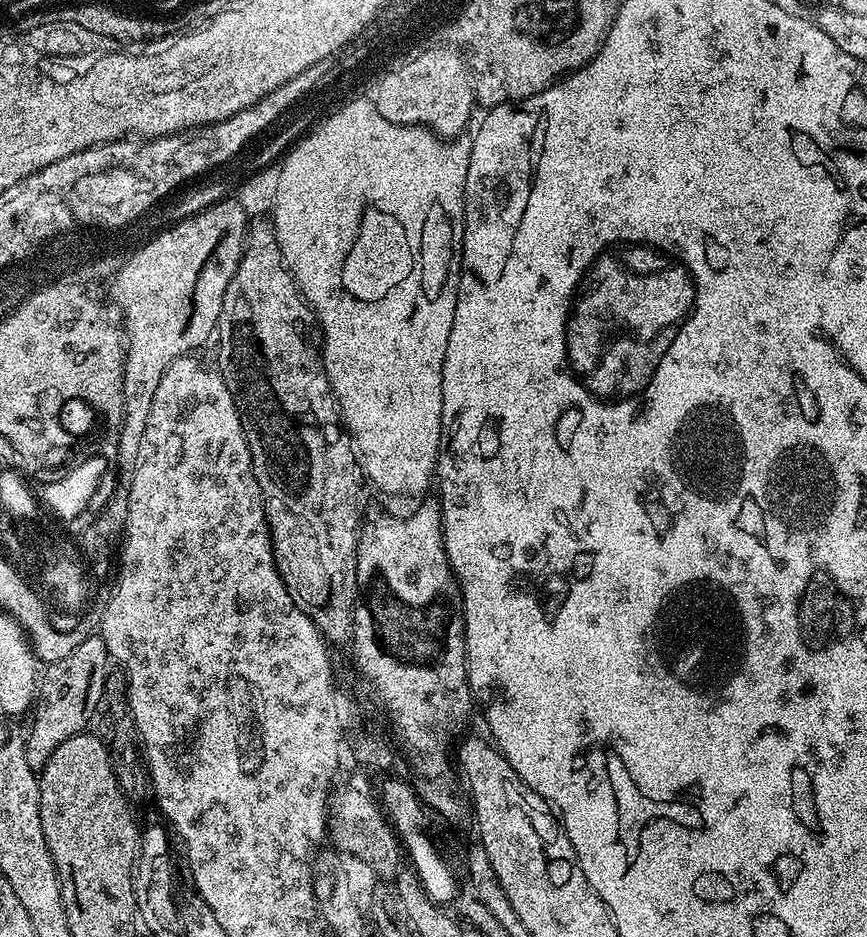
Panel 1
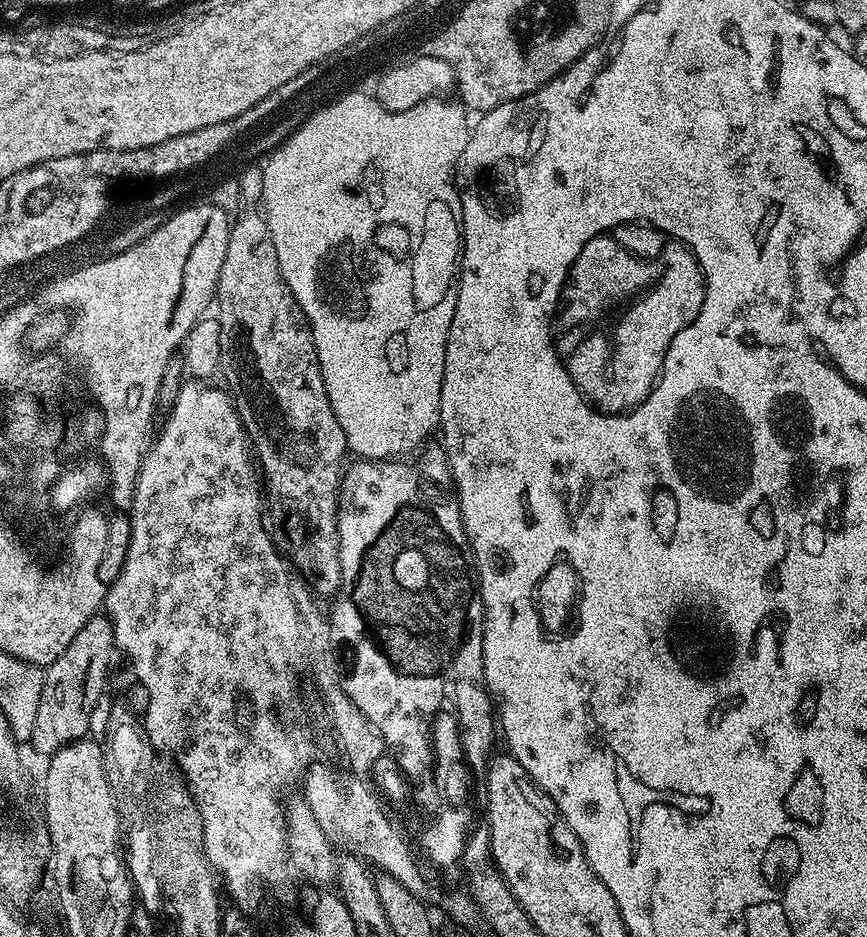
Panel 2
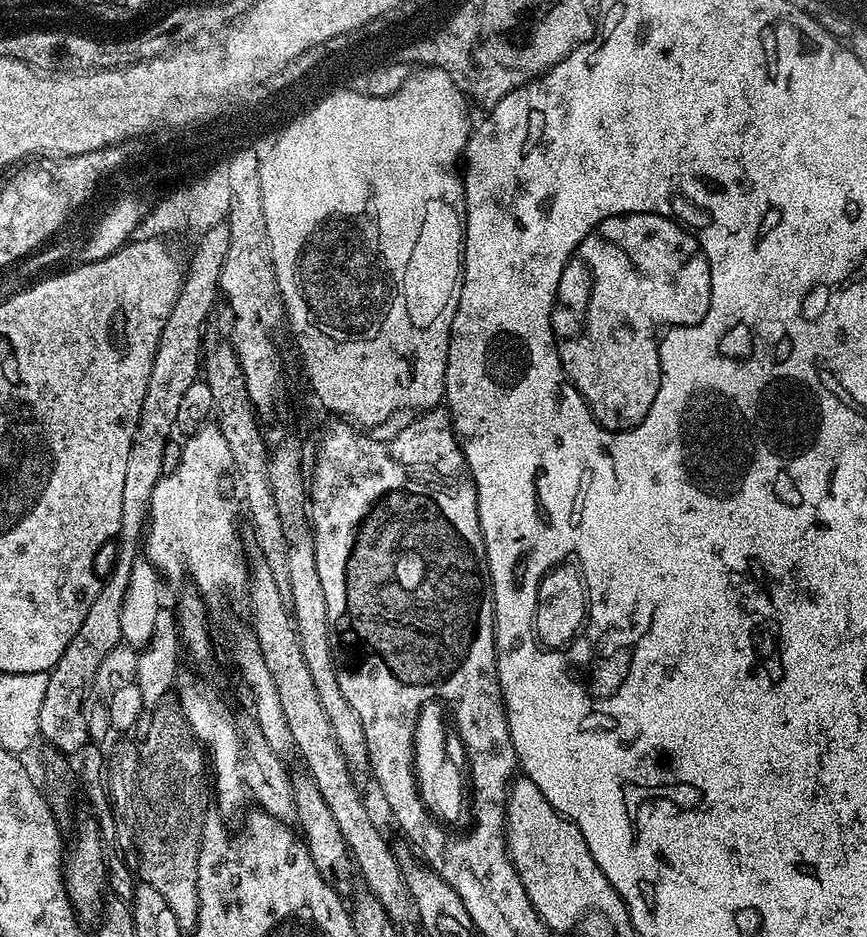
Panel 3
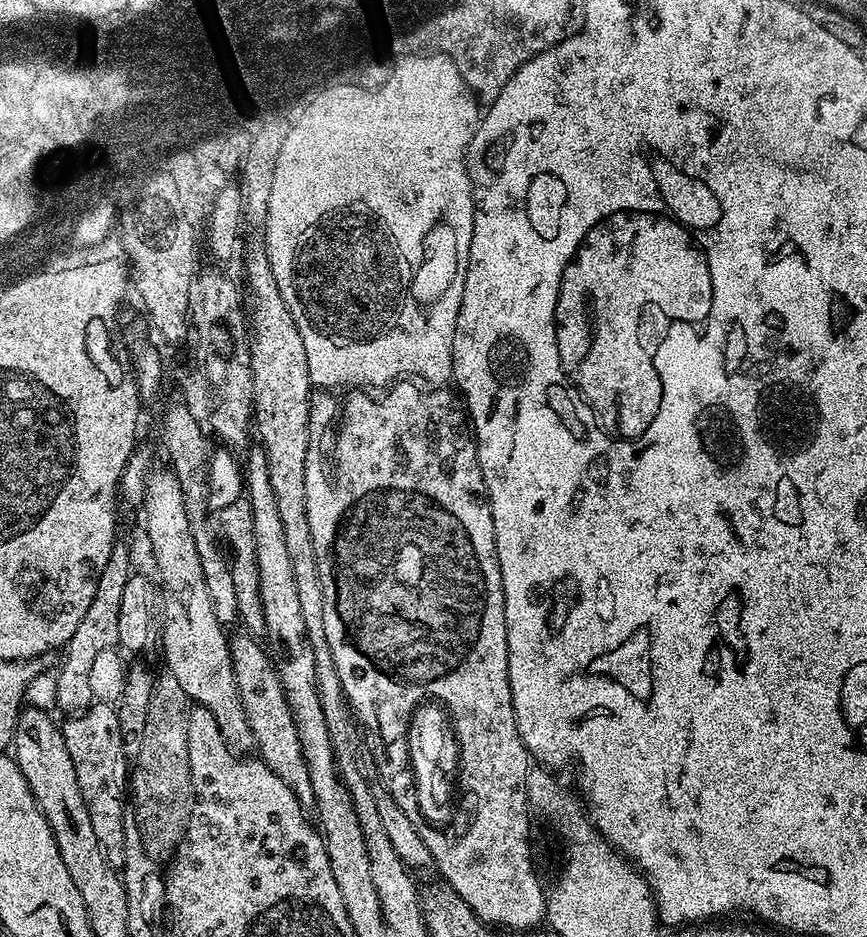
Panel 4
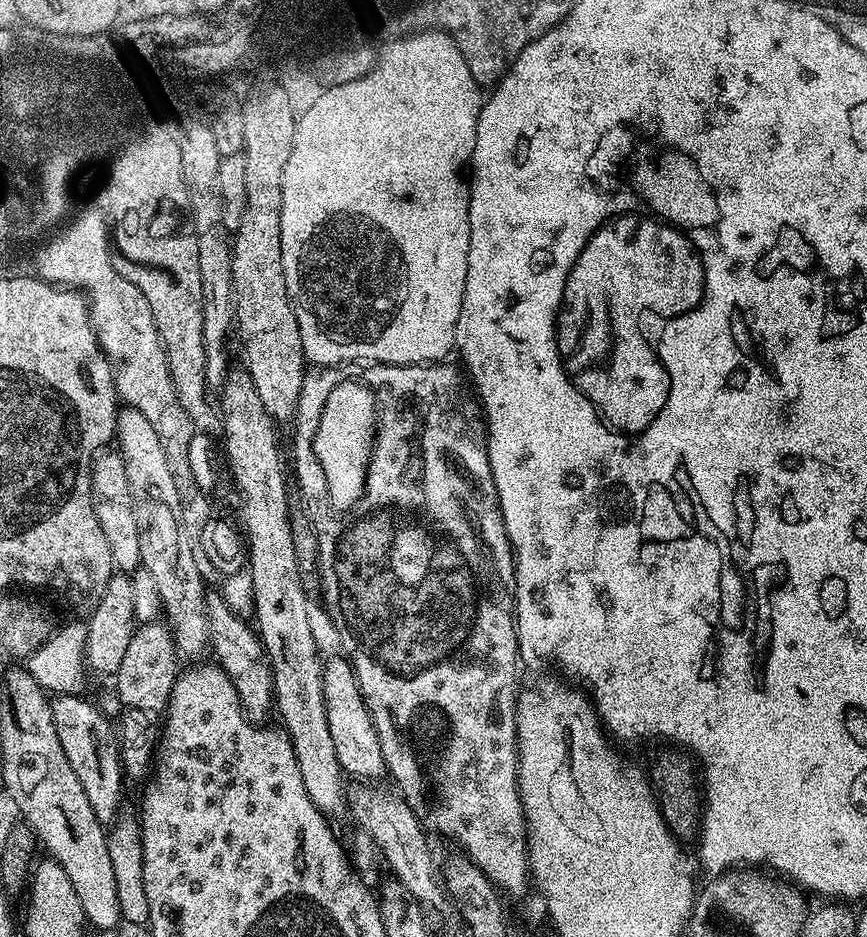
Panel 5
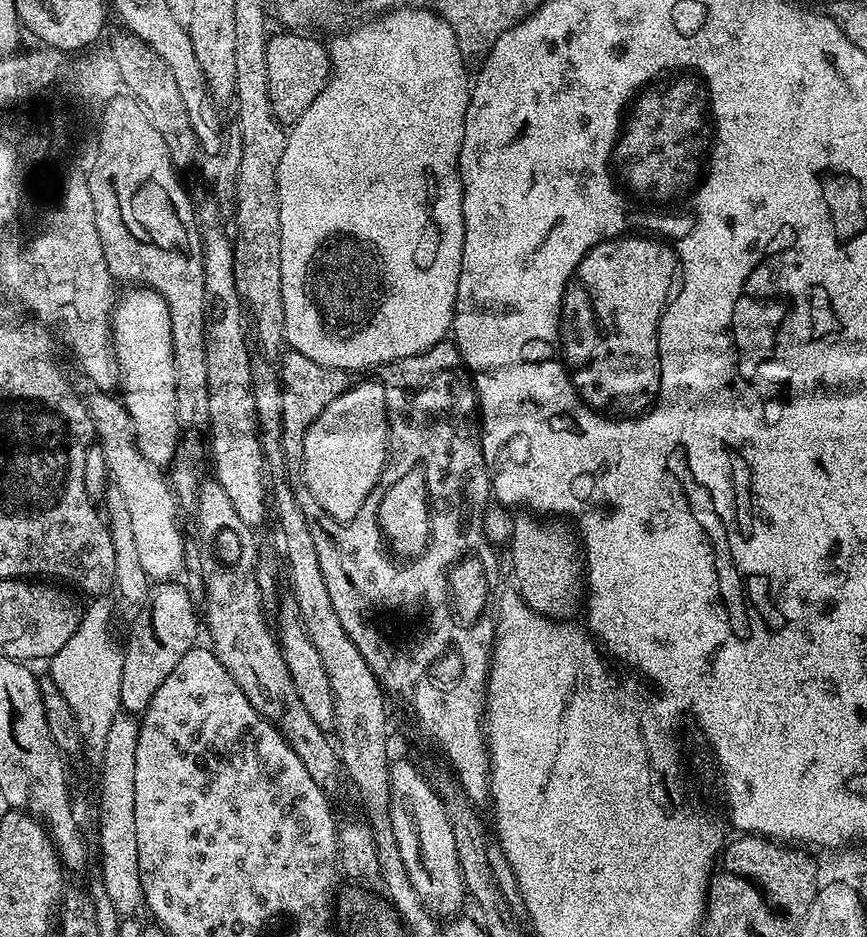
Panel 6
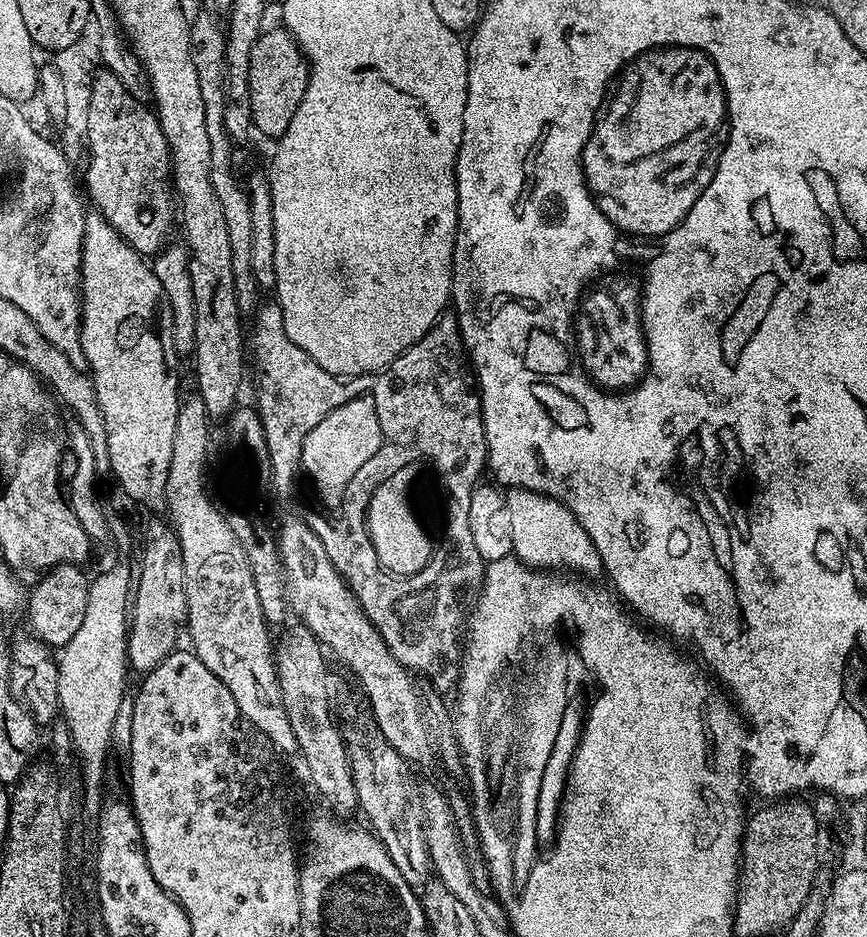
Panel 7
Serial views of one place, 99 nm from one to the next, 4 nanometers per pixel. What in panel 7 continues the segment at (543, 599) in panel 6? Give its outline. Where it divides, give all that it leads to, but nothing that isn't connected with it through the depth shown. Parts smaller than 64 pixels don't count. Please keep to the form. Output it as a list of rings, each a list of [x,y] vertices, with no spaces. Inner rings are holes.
[[[511,487],[505,495],[512,514],[512,551],[515,559],[537,570],[569,568],[572,571],[569,573],[579,574],[584,578],[601,575],[598,550],[590,534],[586,534],[582,522],[578,522],[567,504],[531,488]]]

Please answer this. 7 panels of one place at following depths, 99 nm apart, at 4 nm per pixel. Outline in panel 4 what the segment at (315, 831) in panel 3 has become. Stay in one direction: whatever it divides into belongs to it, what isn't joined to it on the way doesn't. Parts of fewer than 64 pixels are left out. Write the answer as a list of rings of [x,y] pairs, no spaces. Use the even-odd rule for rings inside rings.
[[[251,634],[244,636],[233,635],[230,640],[232,650],[232,665],[234,666],[234,678],[238,686],[238,698],[242,702],[242,710],[246,710],[246,722],[250,722],[252,731],[252,743],[259,759],[268,764],[290,786],[290,790],[298,798],[298,802],[306,810],[311,809],[316,803],[314,798],[314,786],[310,786],[310,772],[306,766],[306,758],[302,754],[302,742],[298,738],[298,726],[294,722],[294,714],[286,702],[284,687],[280,681],[280,675],[276,672],[276,666],[269,649],[257,637]]]

